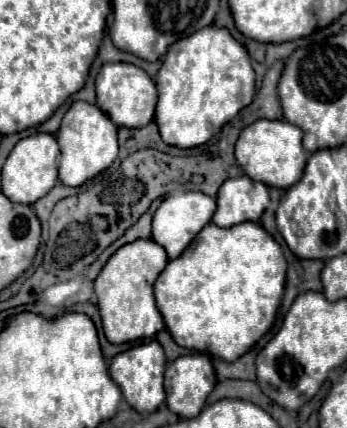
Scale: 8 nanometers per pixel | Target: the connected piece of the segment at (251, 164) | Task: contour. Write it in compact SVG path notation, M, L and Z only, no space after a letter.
M259 119L251 125L247 125L237 143L235 143L235 157L245 175L249 175L253 181L263 181L265 185L287 189L299 181L303 175L303 165L307 161L307 153L301 145L303 131L297 125L291 125L287 121L277 119Z

